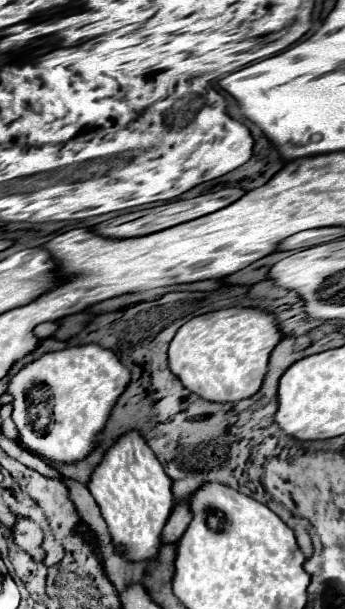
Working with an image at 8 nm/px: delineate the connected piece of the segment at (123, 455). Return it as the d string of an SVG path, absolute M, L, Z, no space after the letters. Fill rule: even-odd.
M139 432L123 434L117 444L107 450L105 460L95 468L87 486L109 526L113 546L123 558L131 562L157 558L161 532L173 508L171 484L173 482L167 478L163 464L157 462Z

